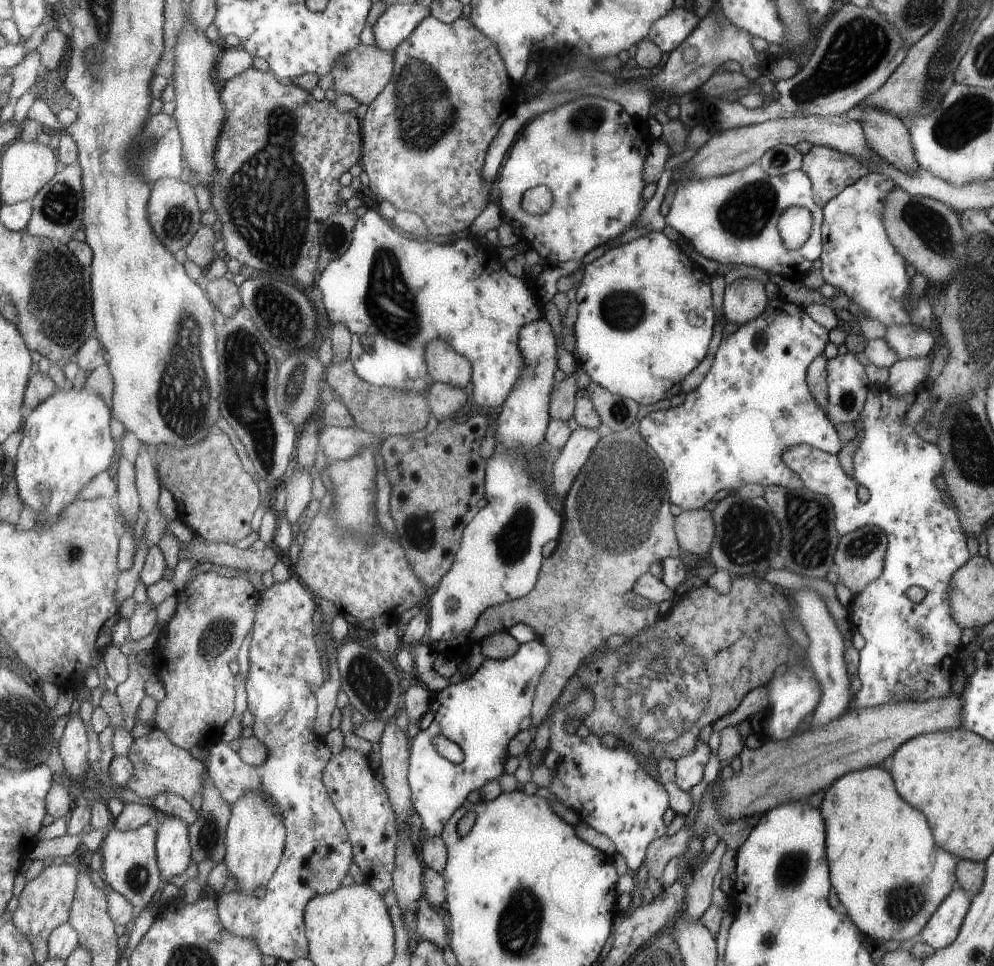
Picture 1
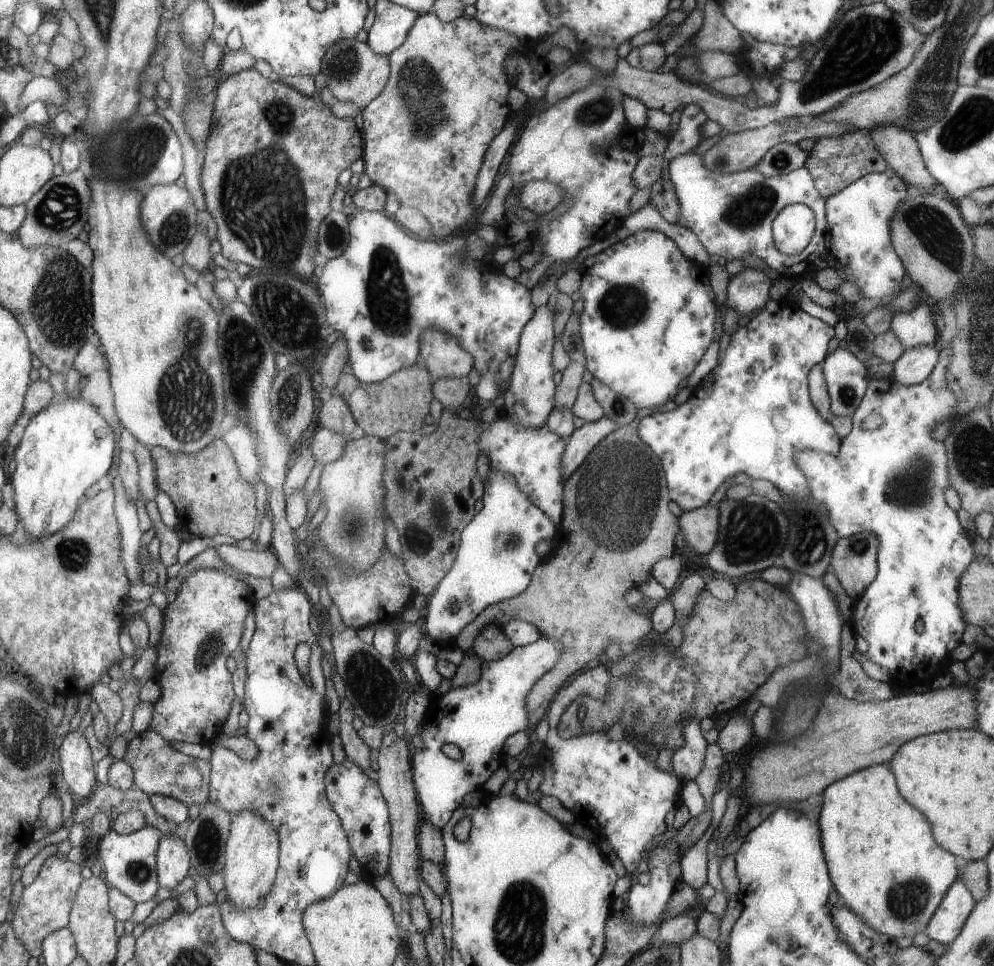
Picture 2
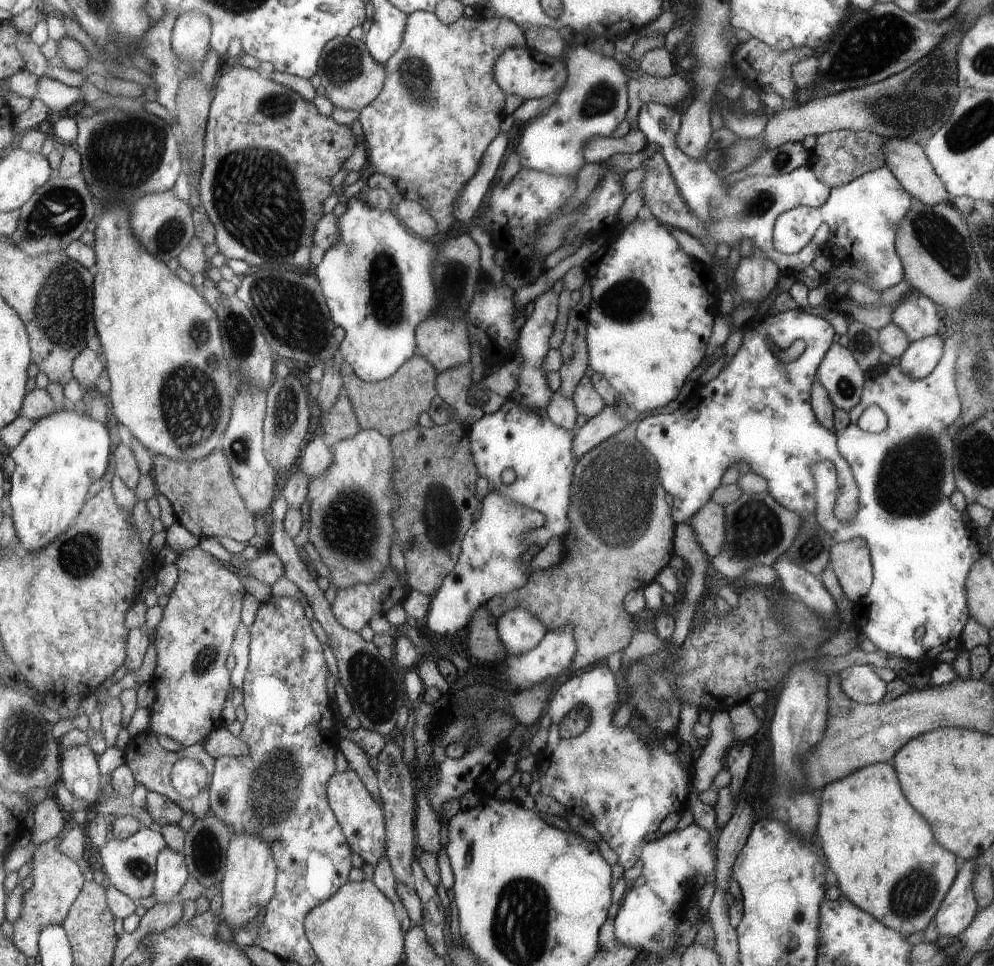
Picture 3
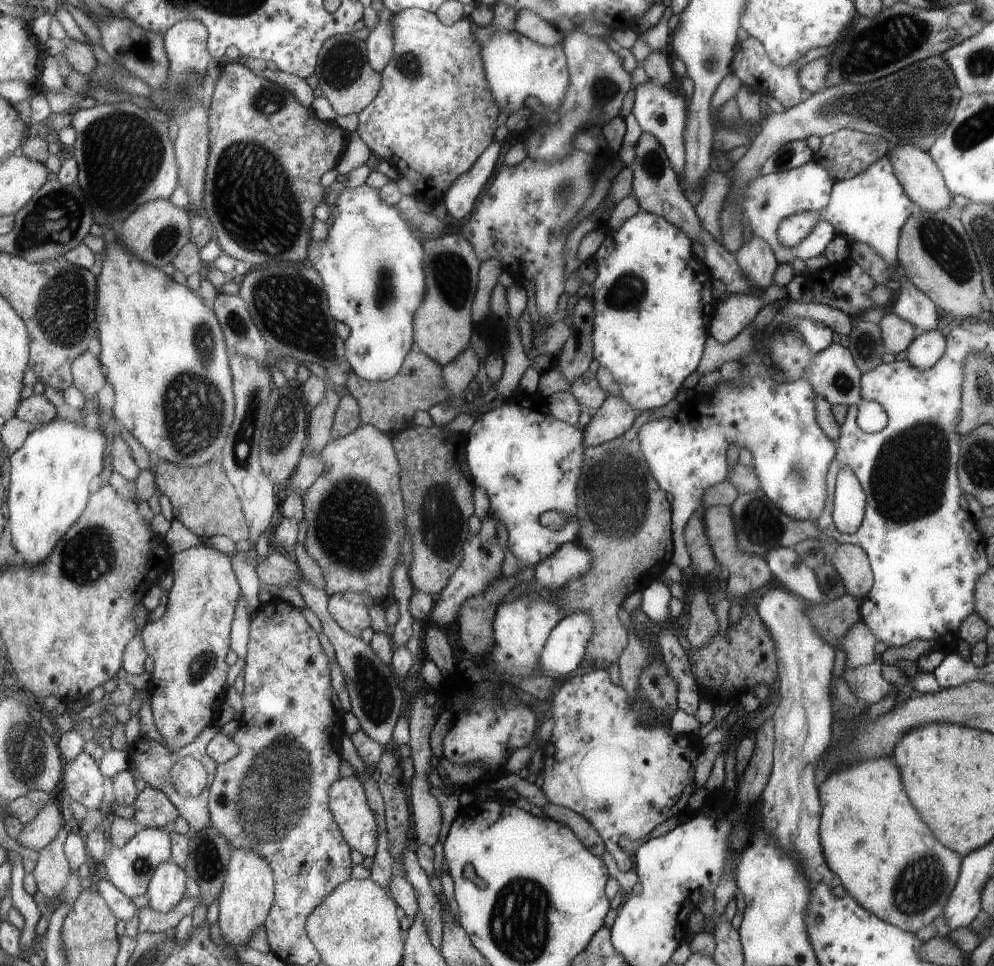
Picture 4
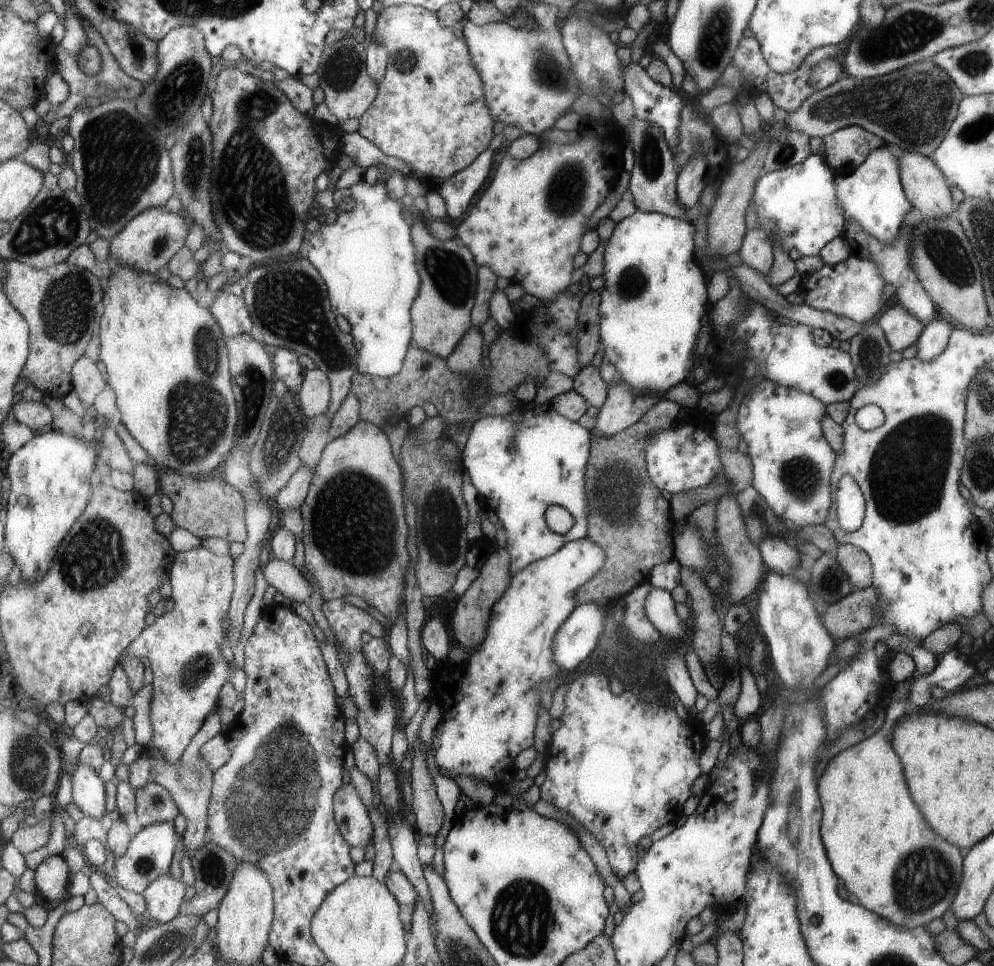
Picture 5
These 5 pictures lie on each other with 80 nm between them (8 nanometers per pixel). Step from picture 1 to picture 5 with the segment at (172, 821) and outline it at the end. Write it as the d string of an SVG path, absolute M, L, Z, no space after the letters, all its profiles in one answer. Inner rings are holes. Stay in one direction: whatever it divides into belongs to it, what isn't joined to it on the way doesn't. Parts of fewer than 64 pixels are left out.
M169 872L161 873L141 892L146 904L146 913L157 925L169 922L178 914L183 904L185 886L182 880L173 878Z

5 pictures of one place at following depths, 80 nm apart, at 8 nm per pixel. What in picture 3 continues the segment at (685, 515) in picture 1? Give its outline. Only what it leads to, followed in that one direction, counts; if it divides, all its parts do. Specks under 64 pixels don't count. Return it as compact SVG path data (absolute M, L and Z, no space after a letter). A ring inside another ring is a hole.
M709 500L686 522L692 528L700 549L710 558L725 545L725 507Z

